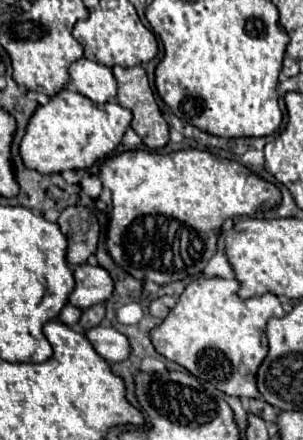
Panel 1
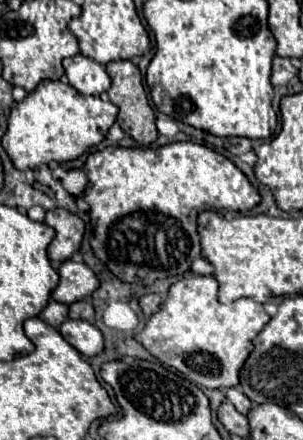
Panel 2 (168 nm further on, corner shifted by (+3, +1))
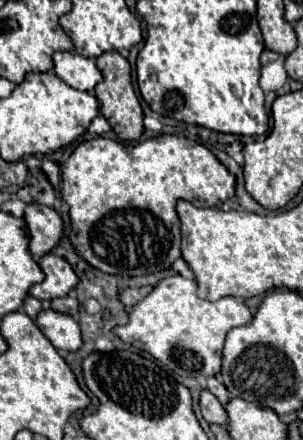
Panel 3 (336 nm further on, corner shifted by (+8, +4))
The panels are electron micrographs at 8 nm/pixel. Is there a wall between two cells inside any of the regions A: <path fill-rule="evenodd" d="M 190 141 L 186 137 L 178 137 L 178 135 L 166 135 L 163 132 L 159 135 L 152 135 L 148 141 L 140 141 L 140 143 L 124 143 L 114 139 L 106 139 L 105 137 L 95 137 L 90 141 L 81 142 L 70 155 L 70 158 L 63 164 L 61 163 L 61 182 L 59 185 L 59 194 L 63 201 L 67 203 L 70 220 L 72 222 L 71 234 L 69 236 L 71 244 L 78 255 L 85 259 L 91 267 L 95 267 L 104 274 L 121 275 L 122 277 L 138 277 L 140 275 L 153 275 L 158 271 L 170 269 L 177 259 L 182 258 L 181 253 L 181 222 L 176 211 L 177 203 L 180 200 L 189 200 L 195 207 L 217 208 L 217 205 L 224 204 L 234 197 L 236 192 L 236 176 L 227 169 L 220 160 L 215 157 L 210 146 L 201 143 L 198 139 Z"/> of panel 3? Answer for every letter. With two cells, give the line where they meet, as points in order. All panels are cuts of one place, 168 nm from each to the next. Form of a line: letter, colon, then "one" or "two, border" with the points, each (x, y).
A: one

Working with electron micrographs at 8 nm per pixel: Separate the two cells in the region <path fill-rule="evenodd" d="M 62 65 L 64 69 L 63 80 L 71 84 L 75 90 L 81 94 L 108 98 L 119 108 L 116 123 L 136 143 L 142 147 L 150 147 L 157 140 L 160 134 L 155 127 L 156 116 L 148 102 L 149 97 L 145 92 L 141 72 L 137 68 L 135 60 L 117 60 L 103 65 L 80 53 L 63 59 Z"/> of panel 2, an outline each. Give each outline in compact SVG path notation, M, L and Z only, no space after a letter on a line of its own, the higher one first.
M76 54L63 59L63 80L71 84L81 94L105 97L111 87L112 80L105 71L105 65Z
M132 59L111 61L105 65L105 71L112 80L105 98L108 98L119 108L116 123L126 135L133 138L140 146L150 147L160 134L155 127L156 116L148 102L149 97L142 84L142 76L139 68L137 68L137 63Z

